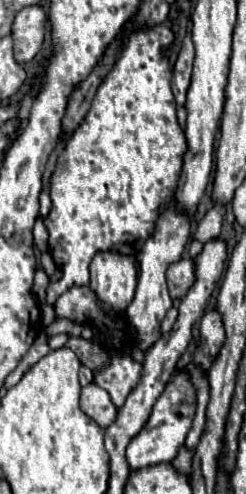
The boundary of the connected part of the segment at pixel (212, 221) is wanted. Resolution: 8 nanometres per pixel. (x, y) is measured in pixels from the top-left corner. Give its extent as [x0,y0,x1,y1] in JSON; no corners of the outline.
[194,205,226,243]

